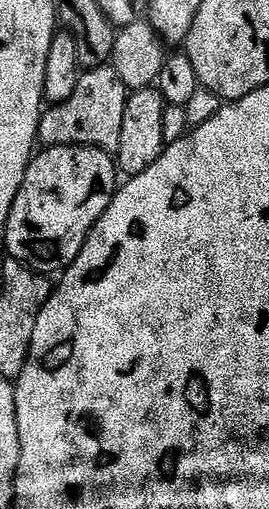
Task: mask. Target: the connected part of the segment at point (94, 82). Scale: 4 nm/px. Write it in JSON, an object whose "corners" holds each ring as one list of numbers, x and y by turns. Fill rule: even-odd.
{"corners":[[111,66,81,71,74,94,61,104,51,105,41,115,39,143,54,147,98,147,114,154,118,150,118,141,122,139,122,118,126,114,128,99,130,89]]}

